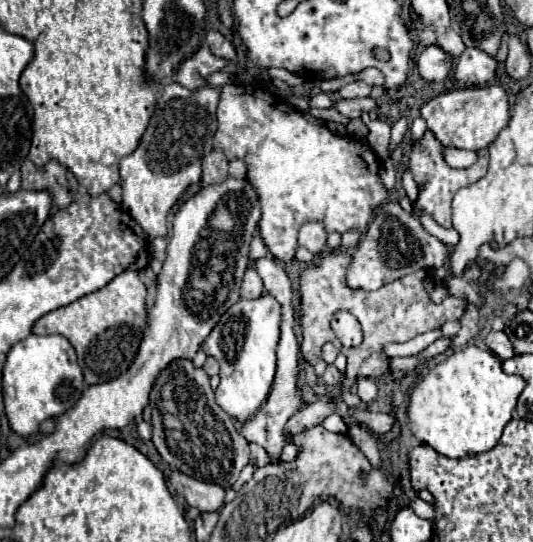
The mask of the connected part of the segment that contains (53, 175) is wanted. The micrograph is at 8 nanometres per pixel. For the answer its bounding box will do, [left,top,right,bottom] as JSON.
[20,159,72,209]

